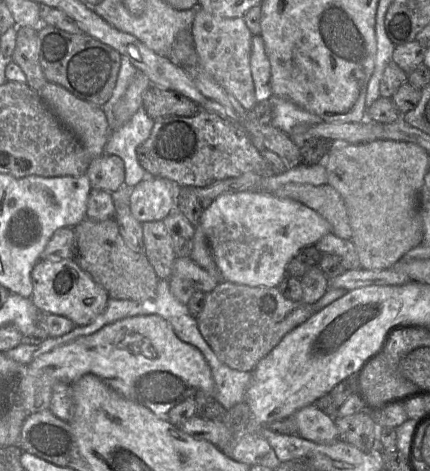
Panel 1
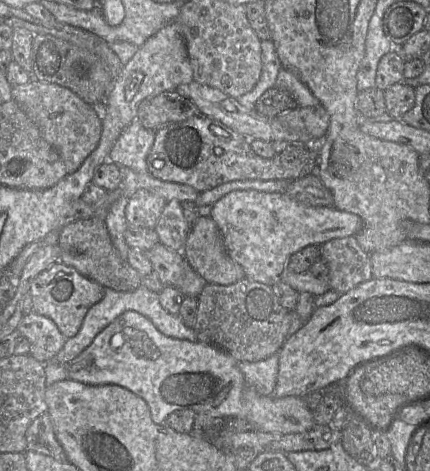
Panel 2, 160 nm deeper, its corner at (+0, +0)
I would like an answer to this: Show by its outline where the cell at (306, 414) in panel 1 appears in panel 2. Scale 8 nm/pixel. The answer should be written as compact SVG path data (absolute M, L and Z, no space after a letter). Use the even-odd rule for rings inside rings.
M127 311L103 329L86 349L65 365L68 379L90 385L116 384L140 396L148 404L151 418L156 424L166 424L166 418L174 411L191 409L195 413L203 412L213 417L245 419L260 432L305 433L315 426L312 411L302 397L274 398L271 395L261 395L247 384L238 364L235 358L221 349L200 341L190 342L168 337L145 316Z

